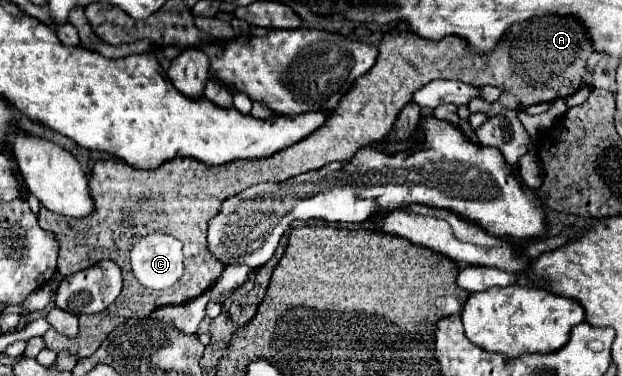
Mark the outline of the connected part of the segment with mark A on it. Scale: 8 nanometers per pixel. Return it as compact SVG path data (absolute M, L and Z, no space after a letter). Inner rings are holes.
M542 16L542 18L534 18L528 20L524 24L518 24L518 28L514 26L512 32L500 42L498 52L490 54L490 56L474 56L468 52L468 44L456 36L446 36L440 42L434 40L426 40L420 38L412 32L406 30L406 24L398 24L398 30L394 32L386 32L384 38L378 44L378 60L372 66L372 70L364 76L360 76L356 80L356 84L348 90L348 94L340 100L340 104L326 116L324 124L312 132L308 138L304 138L302 142L276 152L274 156L268 158L258 158L258 160L234 160L230 164L224 166L208 166L204 162L198 162L194 158L176 158L170 162L164 162L160 168L156 170L138 170L134 166L128 166L124 162L116 162L116 160L100 160L96 162L94 170L92 170L92 178L90 178L90 190L92 190L92 198L96 204L96 210L92 216L88 218L68 218L68 216L58 216L46 208L40 208L40 226L48 232L52 232L58 240L58 272L62 276L72 276L80 270L92 268L96 266L96 262L100 260L112 260L120 266L122 270L122 278L124 278L124 288L120 292L120 296L104 310L98 314L90 314L90 316L78 316L80 320L80 332L76 336L64 336L60 332L56 332L54 328L50 328L44 334L46 346L62 352L62 350L70 350L74 354L78 354L80 358L92 356L100 344L108 338L108 334L120 326L122 322L130 320L130 318L146 318L150 312L154 312L160 306L168 306L168 304L182 304L184 300L192 300L200 294L204 294L214 282L216 278L222 274L224 264L214 258L214 254L208 250L208 240L206 240L206 230L208 230L208 220L212 220L212 216L216 216L216 212L220 212L220 204L226 198L232 198L236 194L240 194L242 190L250 188L252 184L258 182L284 182L292 176L298 176L302 172L310 172L310 170L320 170L322 166L330 164L330 162L348 162L352 160L354 152L358 152L360 148L374 144L374 142L382 142L388 132L392 130L398 112L412 102L412 96L418 88L426 86L432 80L438 78L446 78L446 80L462 80L466 84L472 84L476 88L480 86L496 86L504 92L514 94L520 100L520 106L532 106L532 104L540 104L540 102L552 102L558 98L566 98L572 92L576 92L578 88L586 86L592 82L592 74L586 70L586 60L592 54L592 46L586 38L586 34L582 32L582 28L570 20L570 18L558 18L558 16ZM152 232L164 232L170 234L174 238L178 238L184 244L184 274L178 280L178 284L174 284L170 290L150 290L144 288L130 270L128 264L128 256L132 246L152 234Z

